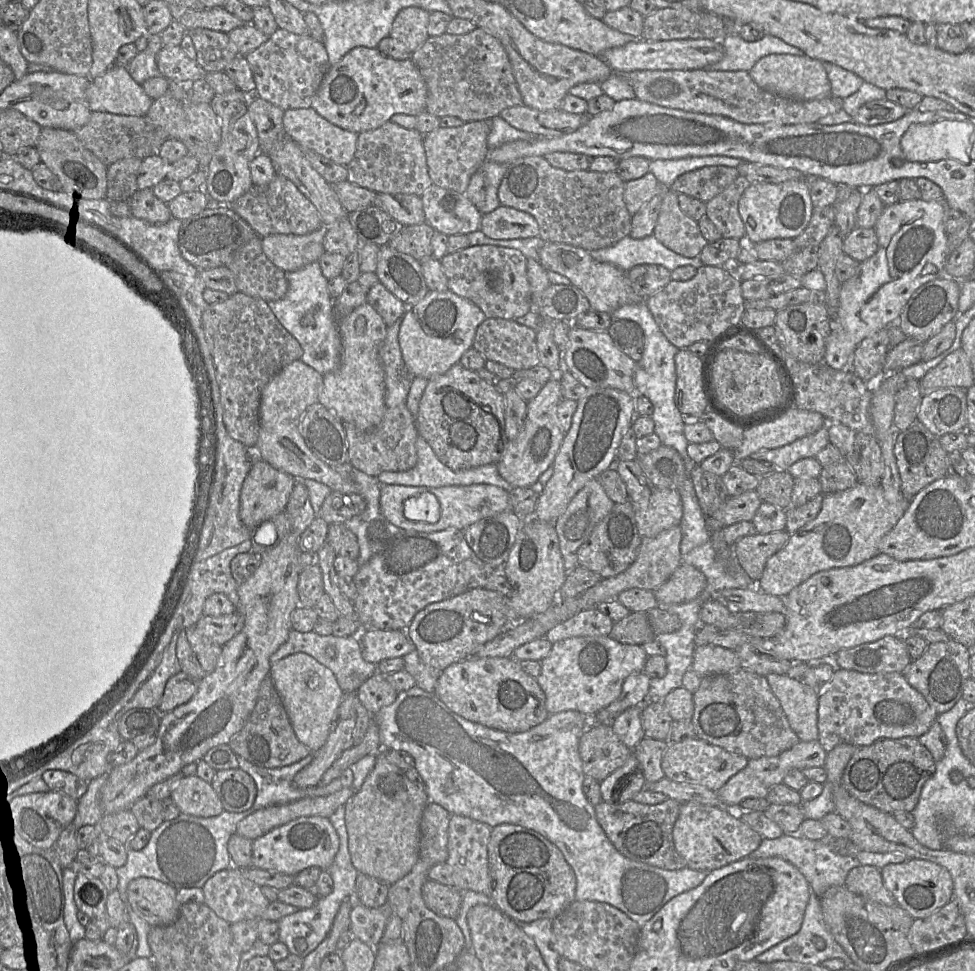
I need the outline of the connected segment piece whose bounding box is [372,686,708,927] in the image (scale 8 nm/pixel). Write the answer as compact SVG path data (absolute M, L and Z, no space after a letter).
M418 686L399 692L395 701L372 718L379 728L384 750L403 750L414 758L429 802L456 814L486 823L492 828L514 824L538 832L563 854L576 876L575 901L610 904L643 927L668 901L698 887L708 872L691 868L665 870L630 860L613 846L599 825L594 806L583 792L584 772L579 740L589 727L590 718L577 711L551 714L541 724L520 733L509 733L471 722L451 711L435 694Z

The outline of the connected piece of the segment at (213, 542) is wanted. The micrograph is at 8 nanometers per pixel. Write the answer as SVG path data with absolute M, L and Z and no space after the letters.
M213 381L212 389L218 427L218 452L214 483L211 489L209 507L195 563L202 562L226 549L251 539L251 531L240 519L240 494L255 455L252 450L233 439L227 432L223 422L223 406L217 381Z

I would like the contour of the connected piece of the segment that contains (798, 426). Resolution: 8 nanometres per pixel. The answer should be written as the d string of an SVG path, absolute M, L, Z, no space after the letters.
M793 408L782 417L745 430L740 446L733 451L735 463L765 449L776 449L827 427L827 420L817 412Z

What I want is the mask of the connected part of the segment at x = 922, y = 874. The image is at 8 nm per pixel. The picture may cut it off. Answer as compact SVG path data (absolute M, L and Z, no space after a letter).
M907 859L899 864L888 864L881 870L885 887L894 896L896 904L913 919L927 918L954 899L954 882L950 872L922 859Z

